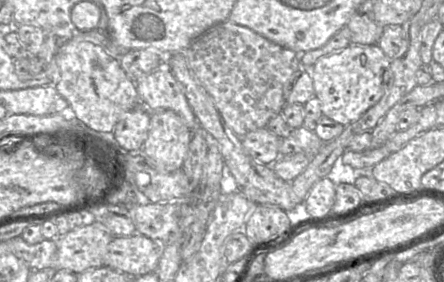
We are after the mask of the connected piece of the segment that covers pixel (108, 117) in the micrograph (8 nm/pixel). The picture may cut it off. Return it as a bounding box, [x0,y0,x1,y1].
[55,41,141,132]

